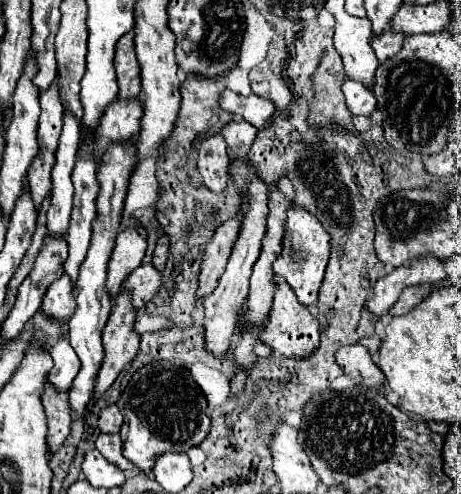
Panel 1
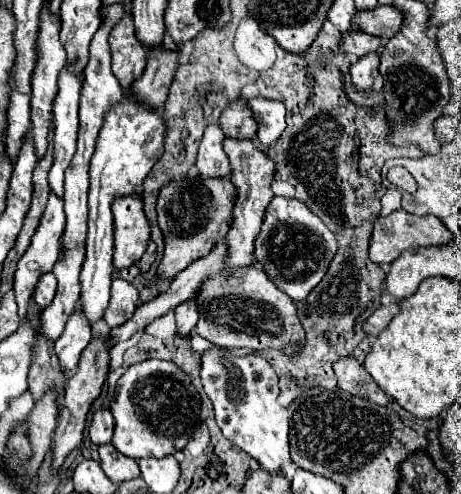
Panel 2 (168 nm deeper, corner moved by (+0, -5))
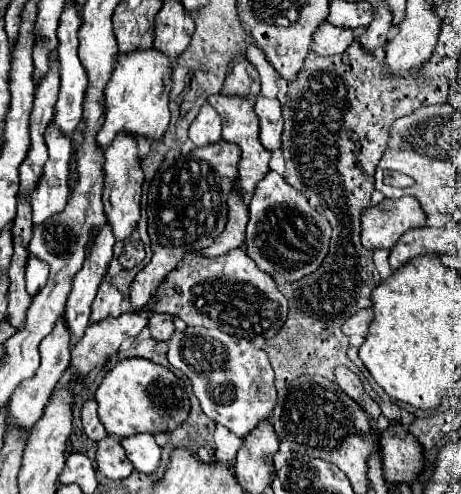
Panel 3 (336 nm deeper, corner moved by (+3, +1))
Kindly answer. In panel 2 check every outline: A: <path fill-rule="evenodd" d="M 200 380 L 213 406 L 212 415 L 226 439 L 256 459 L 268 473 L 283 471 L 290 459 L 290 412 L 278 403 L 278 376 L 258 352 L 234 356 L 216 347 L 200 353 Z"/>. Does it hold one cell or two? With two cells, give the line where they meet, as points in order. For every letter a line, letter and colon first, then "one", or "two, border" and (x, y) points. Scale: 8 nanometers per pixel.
A: one

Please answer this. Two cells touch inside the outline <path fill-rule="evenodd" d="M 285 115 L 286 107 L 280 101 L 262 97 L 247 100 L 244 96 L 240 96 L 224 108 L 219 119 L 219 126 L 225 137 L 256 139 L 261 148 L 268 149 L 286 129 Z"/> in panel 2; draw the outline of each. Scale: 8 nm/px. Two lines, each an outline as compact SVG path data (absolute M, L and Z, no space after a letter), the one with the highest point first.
M240 96L224 108L219 126L225 137L256 139L258 124L250 111L247 98Z
M262 97L248 100L248 104L258 124L256 142L261 148L268 149L286 129L286 107L280 101Z

